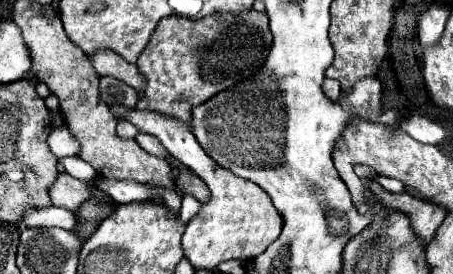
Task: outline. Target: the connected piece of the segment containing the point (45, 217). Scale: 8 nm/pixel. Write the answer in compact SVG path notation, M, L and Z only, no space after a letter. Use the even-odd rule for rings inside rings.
M48 207L48 209L30 209L26 211L24 219L16 223L18 227L60 227L74 231L76 229L76 215L68 209Z

